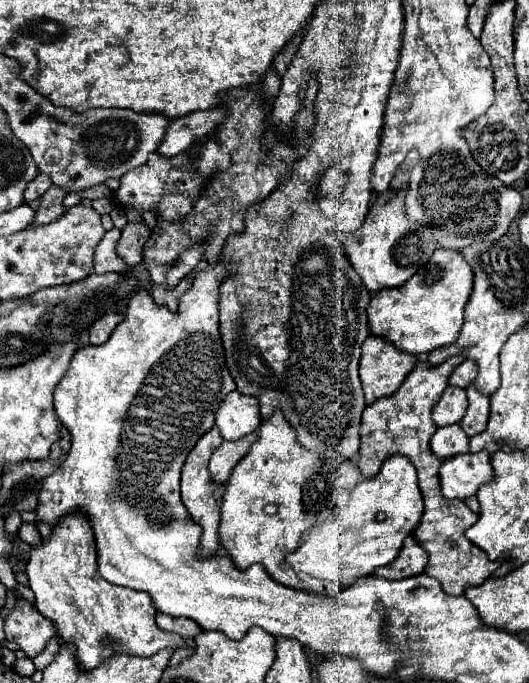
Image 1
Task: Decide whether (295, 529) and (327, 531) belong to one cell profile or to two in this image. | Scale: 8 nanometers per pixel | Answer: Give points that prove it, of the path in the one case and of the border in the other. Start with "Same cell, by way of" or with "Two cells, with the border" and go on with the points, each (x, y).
Two cells, with the border (333, 511), (326, 521), (309, 529), (302, 545), (296, 551), (285, 555), (285, 561), (298, 574), (306, 574), (306, 576), (340, 585)

